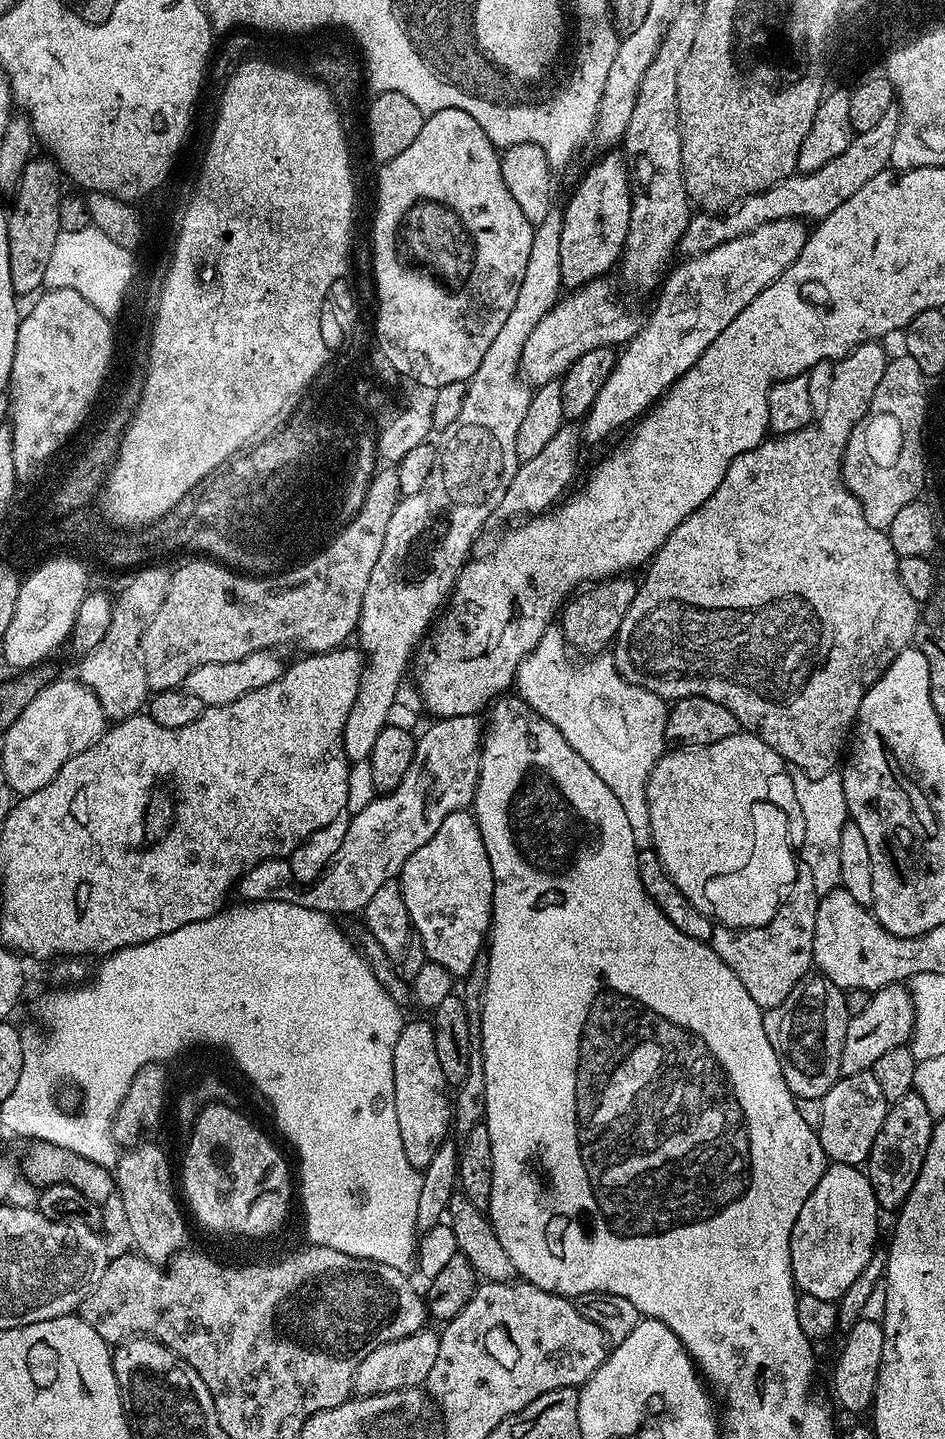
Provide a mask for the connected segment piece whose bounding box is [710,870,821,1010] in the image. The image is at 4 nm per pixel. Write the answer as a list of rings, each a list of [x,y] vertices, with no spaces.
[[[804,870],[784,893],[780,909],[768,924],[761,928],[713,927],[712,948],[718,958],[722,958],[722,962],[730,966],[734,974],[738,974],[738,982],[746,986],[750,998],[754,998],[762,1010],[778,1006],[778,1002],[786,1002],[790,990],[798,986],[803,976],[809,975],[814,964],[814,926],[820,898],[821,893],[816,891],[814,878]]]

